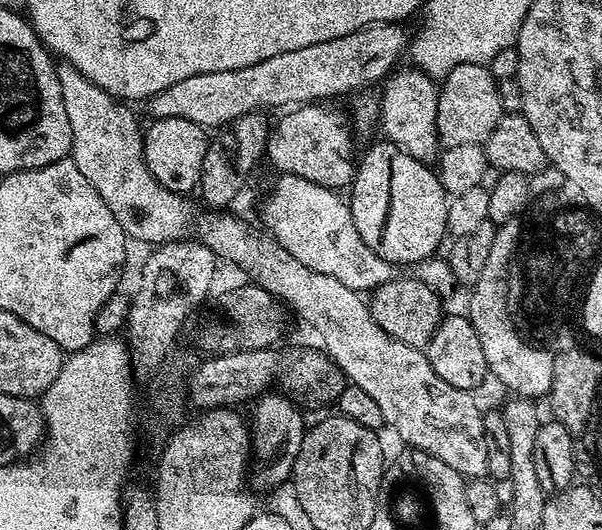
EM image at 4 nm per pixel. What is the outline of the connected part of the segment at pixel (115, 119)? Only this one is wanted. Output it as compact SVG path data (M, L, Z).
M60 61L56 65L57 80L61 80L61 100L65 100L65 116L69 116L71 129L72 162L77 164L81 176L97 188L97 196L105 200L109 212L117 216L117 224L127 233L128 239L150 244L165 242L181 242L194 240L202 242L204 246L214 252L220 259L228 258L235 266L240 266L248 274L250 281L256 286L265 288L273 298L286 304L292 311L295 310L319 333L322 349L328 358L339 368L339 373L350 385L362 388L381 408L381 416L388 427L399 433L403 442L408 442L408 447L423 450L427 454L437 456L437 460L445 460L449 468L457 468L464 479L481 478L487 474L487 461L485 460L485 436L483 435L483 414L470 414L475 402L466 390L453 388L453 384L445 384L437 372L433 372L433 364L429 364L426 353L418 346L410 346L393 336L389 336L373 320L368 299L353 288L345 288L333 276L321 276L321 272L313 272L301 264L285 248L281 248L279 241L264 232L258 225L250 226L243 218L238 218L231 212L220 212L215 208L204 208L202 205L194 206L190 197L174 194L169 188L162 186L149 172L143 159L143 130L135 119L135 114L130 105L124 104L109 92L97 88L93 80L81 76L77 68L67 62Z

